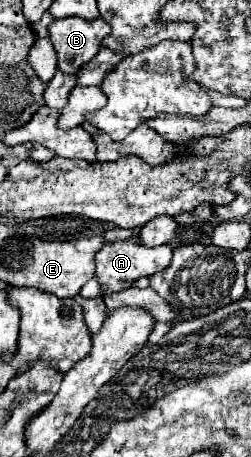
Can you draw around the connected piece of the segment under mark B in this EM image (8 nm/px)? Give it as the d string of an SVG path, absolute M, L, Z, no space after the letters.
M67 16L53 20L49 40L57 52L57 68L63 74L75 74L79 66L87 64L99 52L99 40L103 40L103 36L107 36L107 22L103 18L85 20Z

